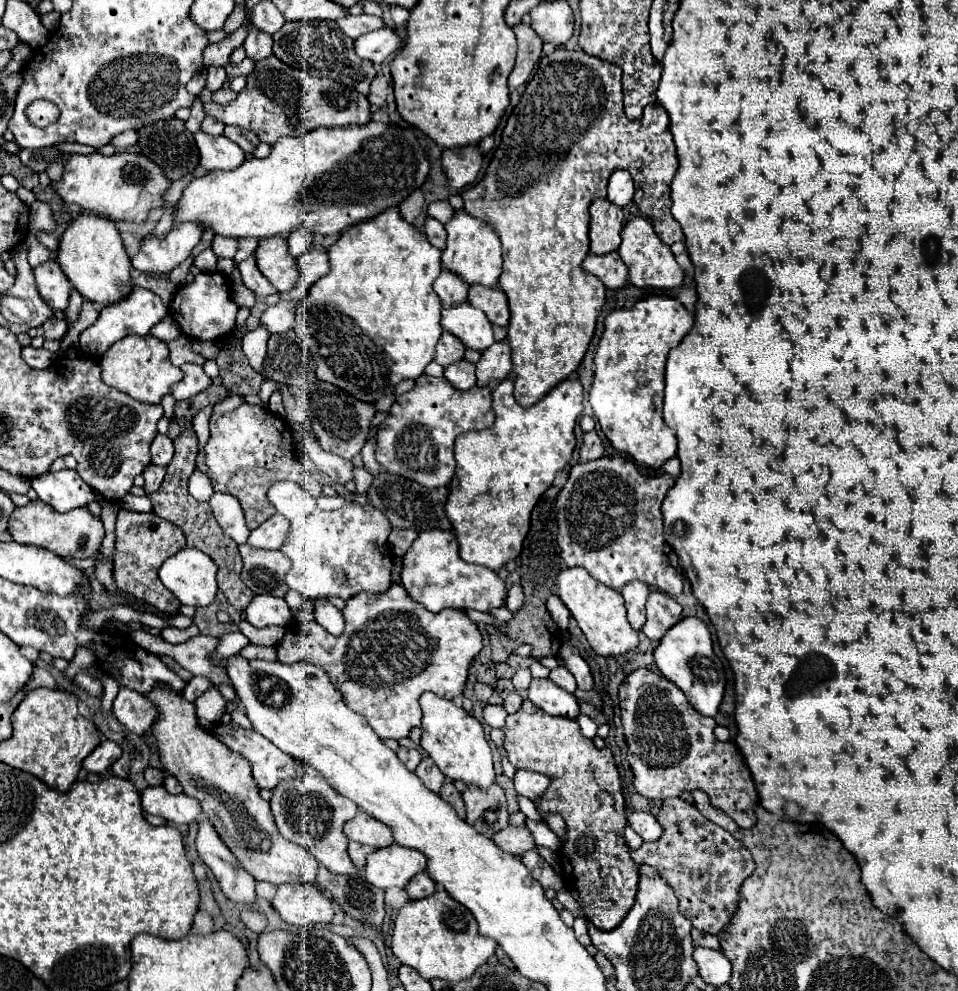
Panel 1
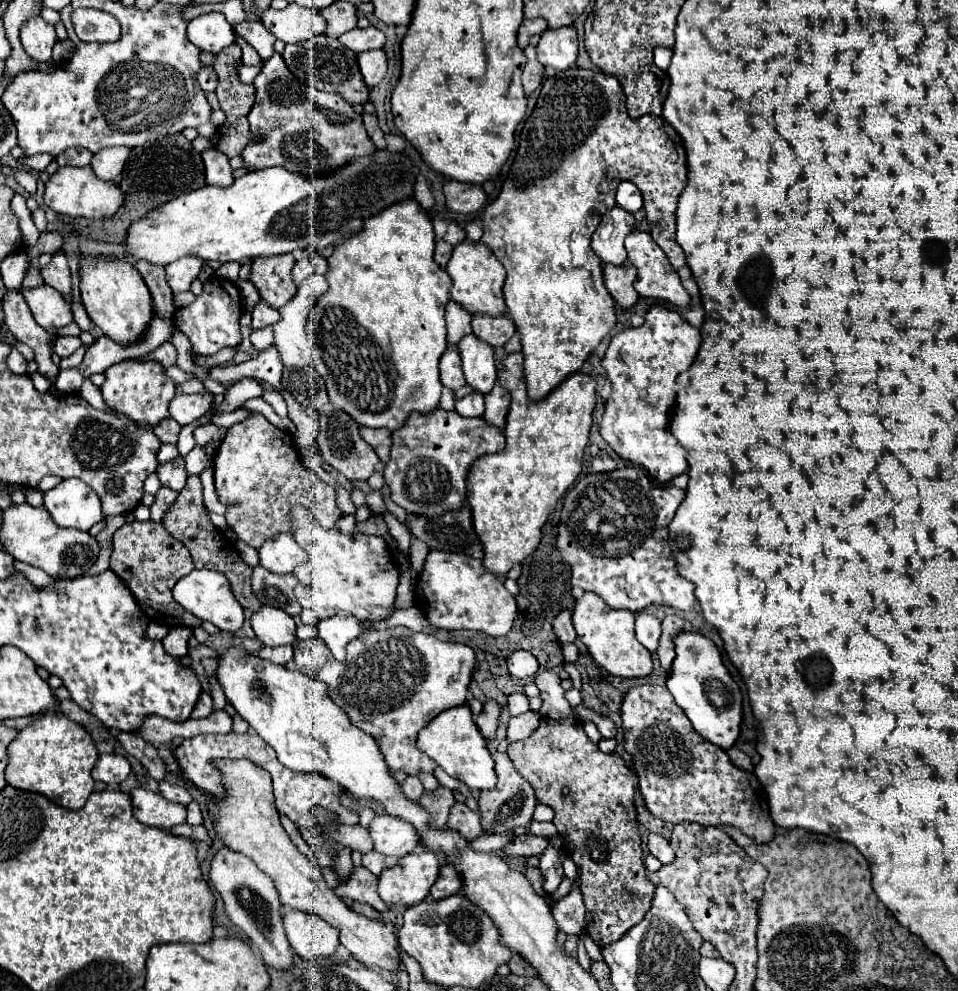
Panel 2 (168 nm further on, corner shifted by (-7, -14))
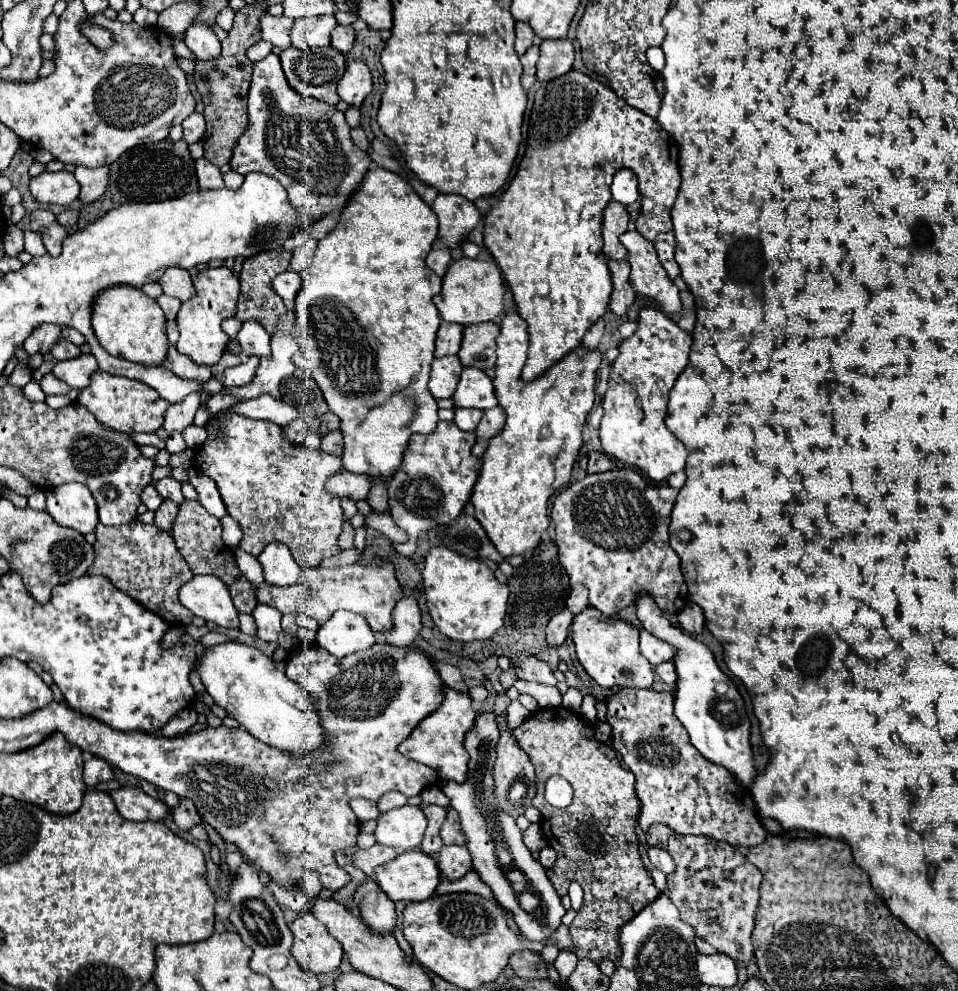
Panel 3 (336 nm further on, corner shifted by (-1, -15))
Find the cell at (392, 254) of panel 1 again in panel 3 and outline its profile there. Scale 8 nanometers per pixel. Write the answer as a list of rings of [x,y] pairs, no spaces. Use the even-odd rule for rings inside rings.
[[[369,169],[365,173],[365,179],[361,181],[361,187],[357,187],[357,191],[349,197],[345,209],[341,211],[341,219],[337,223],[337,227],[319,241],[317,249],[315,249],[315,255],[313,255],[313,263],[309,267],[309,281],[301,287],[299,295],[297,295],[297,301],[295,301],[295,315],[297,315],[297,325],[313,335],[315,339],[315,347],[311,347],[307,351],[307,355],[303,359],[295,359],[295,365],[305,371],[309,377],[315,379],[315,383],[319,385],[319,389],[323,391],[323,397],[329,405],[329,409],[341,419],[341,433],[343,433],[343,467],[351,473],[365,473],[369,479],[381,479],[381,481],[389,481],[397,469],[401,467],[403,463],[403,453],[407,449],[407,443],[409,443],[409,437],[413,433],[423,433],[423,435],[429,435],[433,433],[433,429],[437,427],[437,401],[433,399],[433,395],[429,393],[427,389],[427,383],[429,383],[429,371],[431,371],[431,363],[433,363],[433,351],[435,351],[435,333],[441,325],[441,317],[433,305],[433,297],[441,291],[441,277],[435,275],[433,271],[429,271],[429,267],[425,265],[425,255],[429,255],[433,243],[435,243],[435,237],[437,237],[437,217],[435,213],[431,211],[431,207],[417,195],[417,191],[413,189],[413,185],[403,179],[401,175],[393,173],[393,171],[387,171],[387,169]]]

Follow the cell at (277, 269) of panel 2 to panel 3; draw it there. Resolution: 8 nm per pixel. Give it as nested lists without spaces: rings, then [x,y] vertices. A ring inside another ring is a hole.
[[[279,247],[279,249],[273,249],[273,251],[265,251],[261,255],[253,255],[249,259],[245,259],[243,263],[243,269],[239,273],[239,283],[241,283],[241,293],[239,293],[239,301],[237,301],[237,313],[235,317],[245,323],[245,321],[257,321],[265,327],[265,331],[273,337],[277,335],[277,323],[279,323],[279,317],[285,315],[287,307],[283,305],[283,301],[273,293],[273,287],[271,287],[271,281],[275,275],[287,271],[289,267],[289,261],[291,261],[291,251]]]

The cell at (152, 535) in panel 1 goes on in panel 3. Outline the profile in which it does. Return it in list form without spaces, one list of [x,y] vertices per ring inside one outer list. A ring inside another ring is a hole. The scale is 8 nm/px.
[[[131,521],[117,527],[107,527],[99,523],[95,535],[95,561],[89,567],[89,575],[109,577],[109,581],[113,581],[119,591],[133,597],[145,609],[161,615],[171,625],[183,627],[191,623],[191,611],[181,605],[177,593],[181,585],[193,577],[193,573],[183,555],[177,551],[171,533],[165,533],[155,525]]]

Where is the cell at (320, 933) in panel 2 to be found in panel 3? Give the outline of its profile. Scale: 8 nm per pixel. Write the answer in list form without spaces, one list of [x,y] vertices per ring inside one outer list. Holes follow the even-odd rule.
[[[299,915],[289,929],[295,937],[291,953],[305,971],[319,975],[339,969],[343,957],[341,943],[329,935],[323,923],[319,923],[313,915]]]

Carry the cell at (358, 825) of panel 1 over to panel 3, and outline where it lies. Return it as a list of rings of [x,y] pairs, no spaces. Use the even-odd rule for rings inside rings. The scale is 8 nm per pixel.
[[[407,805],[407,807],[399,807],[383,813],[377,819],[375,837],[377,837],[377,843],[389,845],[395,851],[405,853],[421,845],[425,827],[427,827],[427,819],[421,807]]]

